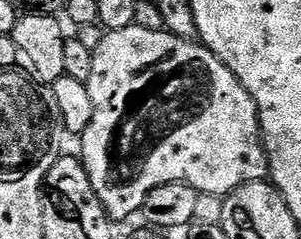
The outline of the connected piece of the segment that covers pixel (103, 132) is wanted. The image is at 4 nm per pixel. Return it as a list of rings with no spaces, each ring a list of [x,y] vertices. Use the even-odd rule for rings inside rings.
[[[139,23],[130,24],[125,30],[107,32],[101,46],[93,50],[93,70],[89,74],[86,85],[89,98],[93,98],[93,118],[81,137],[81,143],[83,143],[81,159],[89,174],[89,182],[97,198],[103,203],[103,209],[116,221],[123,220],[126,216],[133,215],[134,212],[136,215],[142,209],[148,194],[157,190],[157,186],[165,186],[169,182],[183,182],[193,186],[204,197],[226,198],[243,184],[268,179],[267,149],[263,147],[263,127],[259,124],[257,102],[249,94],[249,90],[245,90],[245,86],[236,78],[233,70],[229,70],[229,66],[225,66],[225,62],[221,62],[221,58],[212,54],[198,39],[176,36],[175,33],[163,28],[143,28]]]

